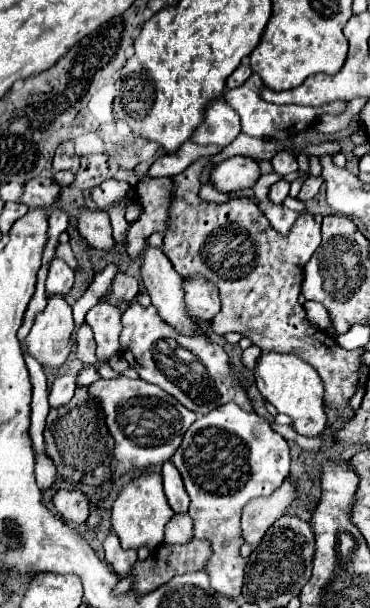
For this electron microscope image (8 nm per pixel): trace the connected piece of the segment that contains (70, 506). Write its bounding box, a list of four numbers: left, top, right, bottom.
[52,490,90,524]

